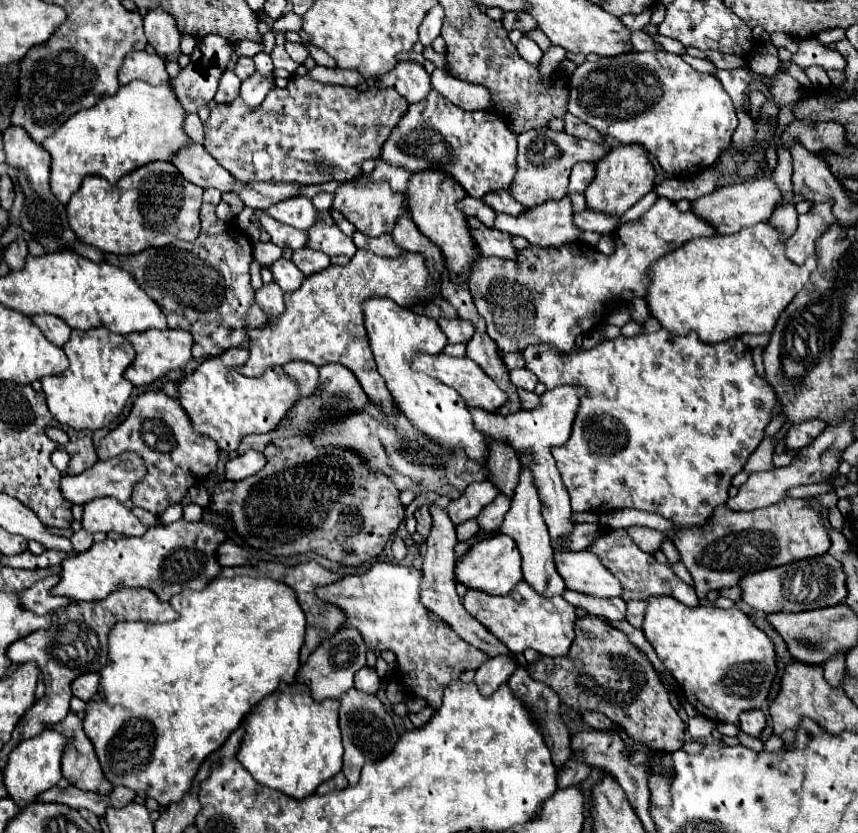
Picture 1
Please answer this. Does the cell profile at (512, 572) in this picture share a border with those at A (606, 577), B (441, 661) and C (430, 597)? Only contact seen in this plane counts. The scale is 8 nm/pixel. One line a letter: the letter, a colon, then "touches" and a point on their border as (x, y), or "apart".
A: apart
B: apart
C: touches (454, 572)

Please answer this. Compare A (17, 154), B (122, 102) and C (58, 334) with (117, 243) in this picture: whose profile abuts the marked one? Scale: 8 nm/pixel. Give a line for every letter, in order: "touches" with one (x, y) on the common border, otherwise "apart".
A: touches (69, 225)
B: touches (118, 180)
C: apart

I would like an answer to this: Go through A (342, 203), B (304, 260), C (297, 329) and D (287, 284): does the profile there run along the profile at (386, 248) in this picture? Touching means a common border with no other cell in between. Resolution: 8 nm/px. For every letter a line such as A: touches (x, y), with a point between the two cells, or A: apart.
A: touches (372, 237)
B: apart
C: touches (380, 255)
D: apart

